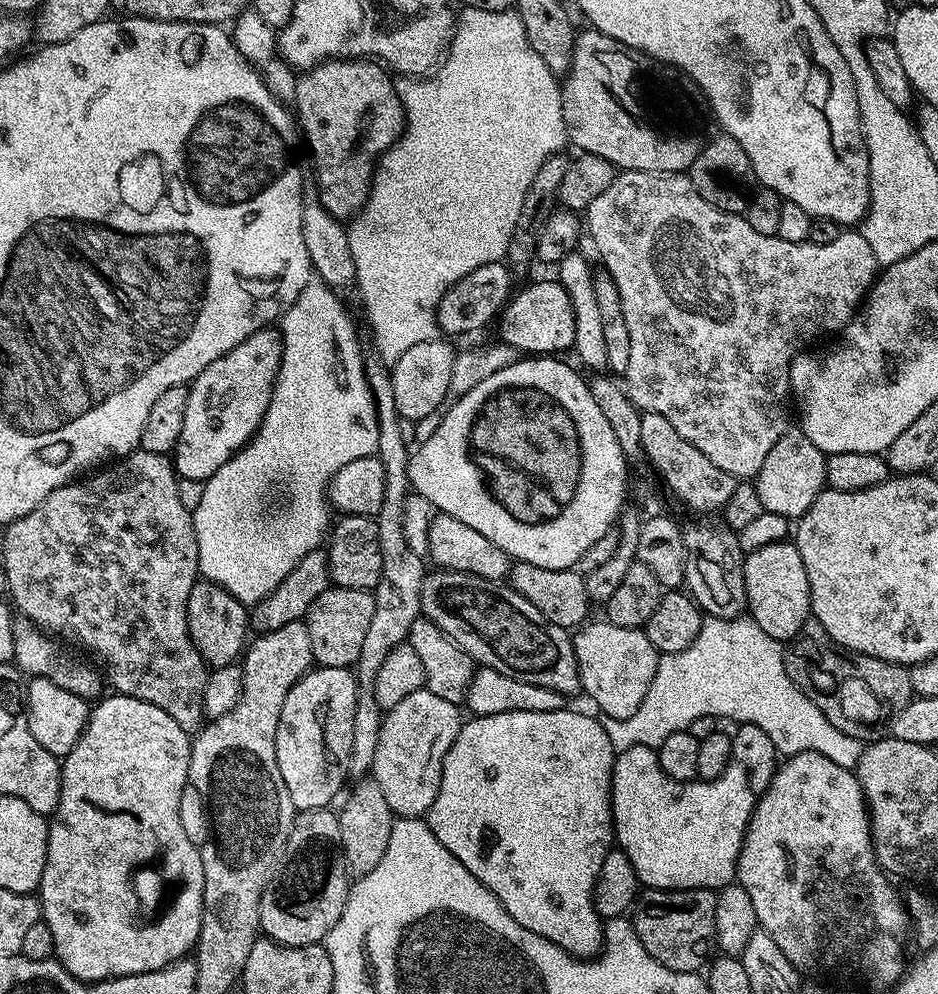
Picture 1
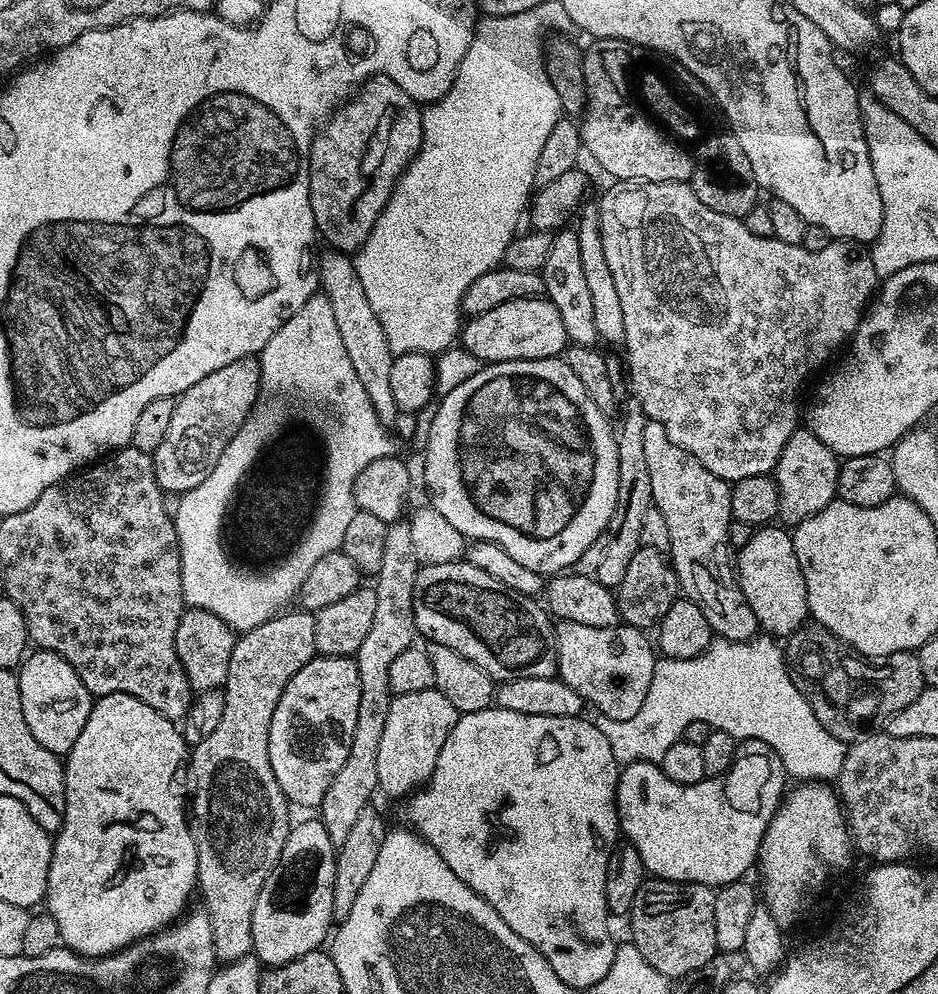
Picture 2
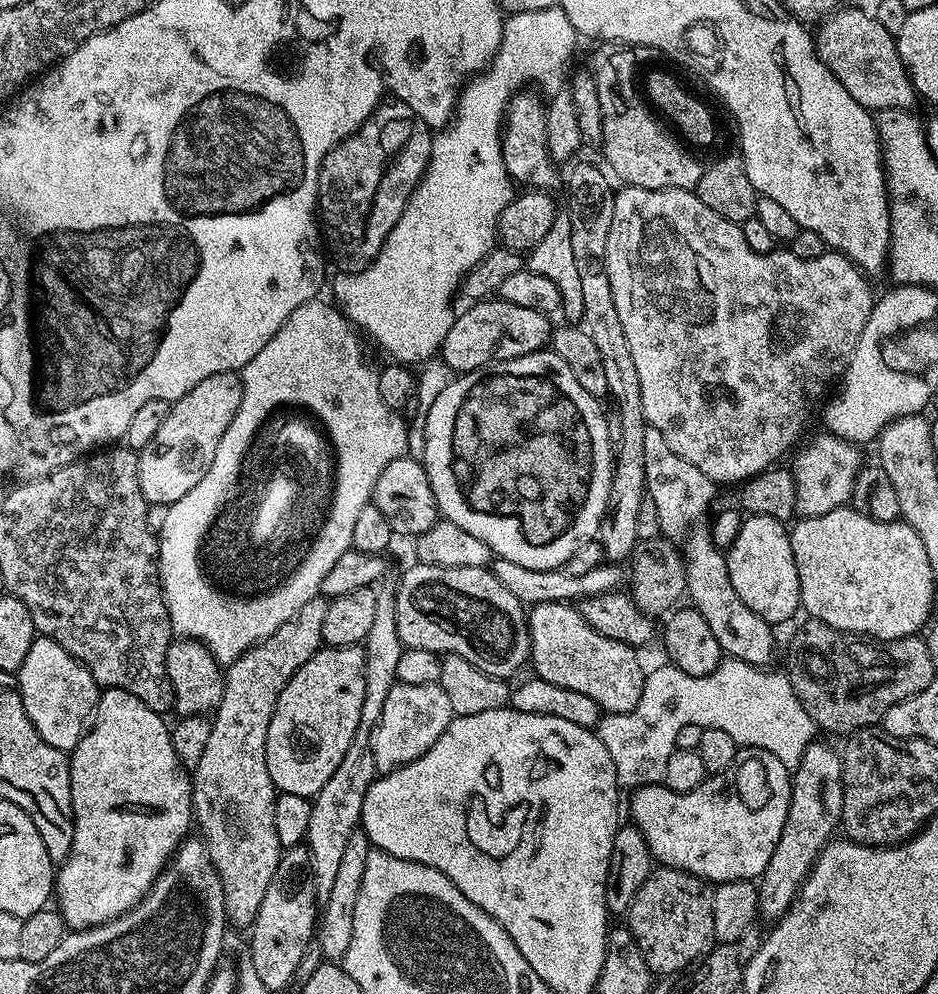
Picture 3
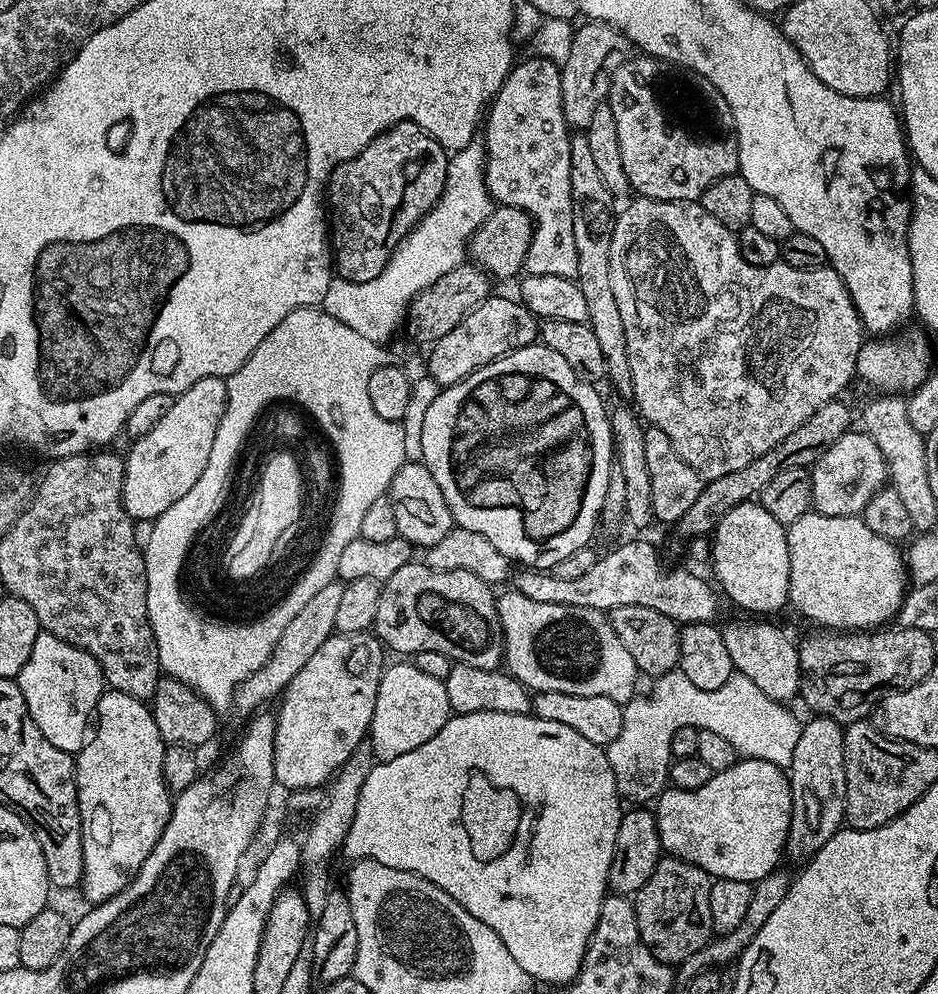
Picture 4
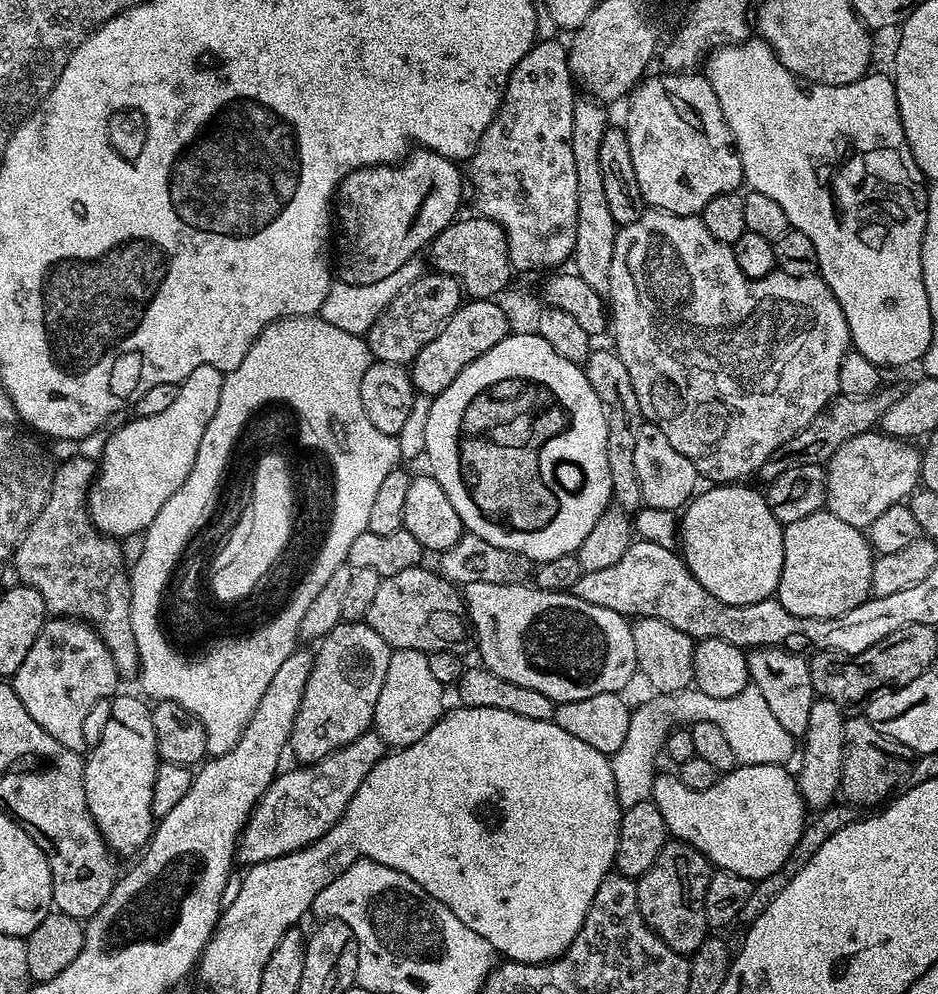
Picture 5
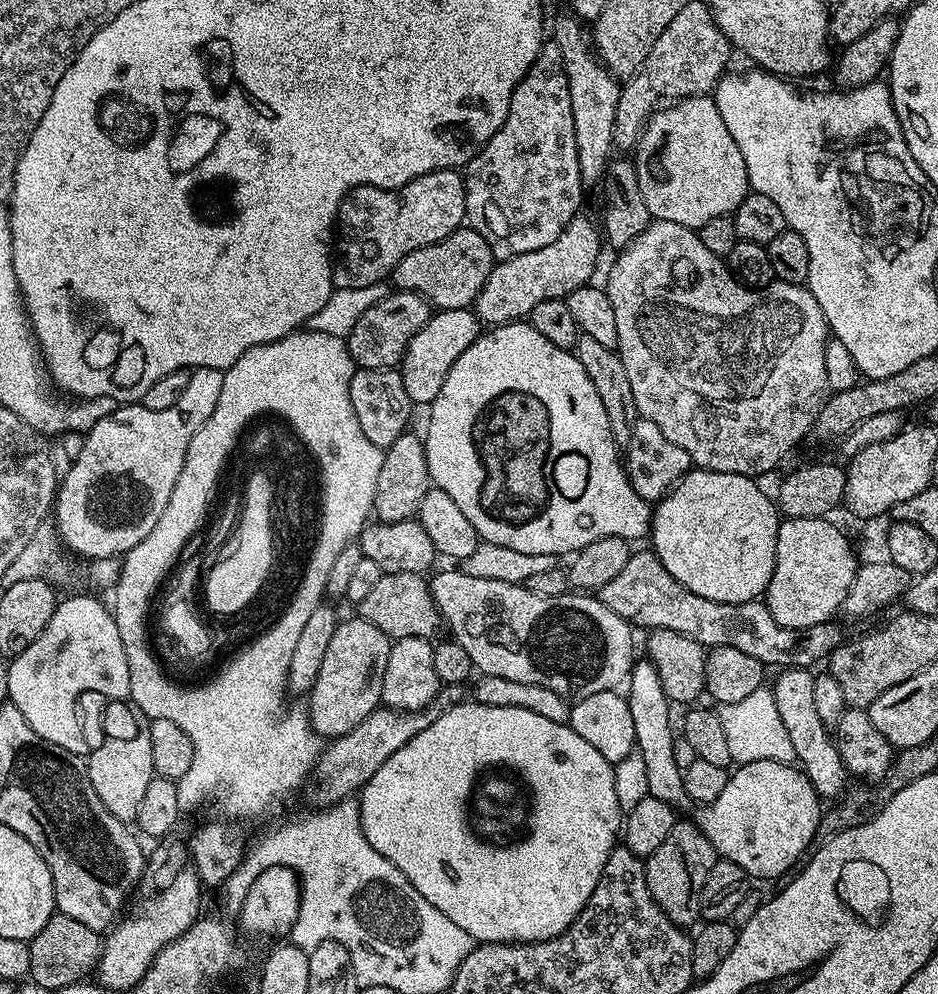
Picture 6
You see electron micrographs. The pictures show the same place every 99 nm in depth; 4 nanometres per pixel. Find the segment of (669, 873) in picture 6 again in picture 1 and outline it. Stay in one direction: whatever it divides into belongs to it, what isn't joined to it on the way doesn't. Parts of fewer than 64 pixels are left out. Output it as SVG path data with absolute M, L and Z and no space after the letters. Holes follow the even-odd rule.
M649 888L639 893L630 919L642 946L662 966L679 972L700 972L709 963L708 951L713 951L716 943L715 905L716 892L710 888Z

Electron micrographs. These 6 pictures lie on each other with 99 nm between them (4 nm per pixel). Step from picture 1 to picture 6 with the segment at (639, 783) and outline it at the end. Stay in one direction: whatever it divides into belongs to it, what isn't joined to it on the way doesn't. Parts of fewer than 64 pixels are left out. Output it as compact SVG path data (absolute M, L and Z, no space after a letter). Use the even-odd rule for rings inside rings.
M637 659L632 666L632 674L626 681L626 699L630 706L630 718L634 718L634 734L636 746L642 754L642 762L646 762L646 778L650 785L649 796L662 798L662 802L673 806L685 803L684 773L674 762L674 731L668 721L670 701L662 690L662 682L658 678L658 670L654 670L651 660ZM759 760L739 765L729 775L722 794L703 805L694 822L710 838L717 857L742 866L749 877L772 880L783 872L791 873L813 847L821 811L822 798L803 770L792 764Z

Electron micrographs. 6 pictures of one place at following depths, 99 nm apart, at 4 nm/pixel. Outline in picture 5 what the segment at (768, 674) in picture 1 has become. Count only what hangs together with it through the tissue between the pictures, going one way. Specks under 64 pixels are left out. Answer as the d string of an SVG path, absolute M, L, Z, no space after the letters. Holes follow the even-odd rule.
M693 686L683 688L681 692L656 694L651 698L653 700L646 701L641 708L632 708L630 730L626 730L626 739L610 756L614 790L618 794L621 809L638 806L638 802L652 798L654 778L658 775L656 759L661 759L668 733L677 726L714 722L714 726L718 726L718 730L722 730L723 736L730 741L730 747L734 749L740 764L789 763L794 738L786 734L782 726L778 726L770 706L766 706L766 698L762 698L756 688L744 688L742 694L734 694L734 698L710 698L710 694L702 694Z

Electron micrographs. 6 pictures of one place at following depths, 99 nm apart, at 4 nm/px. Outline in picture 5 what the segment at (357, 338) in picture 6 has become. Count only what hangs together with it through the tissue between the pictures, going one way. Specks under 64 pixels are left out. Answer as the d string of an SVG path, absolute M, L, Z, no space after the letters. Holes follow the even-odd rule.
M433 271L431 275L422 274L417 280L410 282L410 286L403 288L390 302L390 306L386 306L382 314L378 314L374 326L366 334L368 351L372 353L373 361L411 365L412 359L420 353L422 346L426 346L426 342L434 342L448 319L460 309L460 282L442 272Z

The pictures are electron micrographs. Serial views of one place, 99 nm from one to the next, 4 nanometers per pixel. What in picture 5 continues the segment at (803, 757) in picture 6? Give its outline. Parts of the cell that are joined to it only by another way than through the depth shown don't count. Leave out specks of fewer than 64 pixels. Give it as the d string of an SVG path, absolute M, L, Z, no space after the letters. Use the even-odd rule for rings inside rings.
M787 647L753 648L747 653L748 678L751 687L766 698L766 706L774 714L778 726L786 730L793 738L803 738L806 734L806 722L810 722L810 706L814 699L812 691L812 675L810 663L799 652L793 652Z

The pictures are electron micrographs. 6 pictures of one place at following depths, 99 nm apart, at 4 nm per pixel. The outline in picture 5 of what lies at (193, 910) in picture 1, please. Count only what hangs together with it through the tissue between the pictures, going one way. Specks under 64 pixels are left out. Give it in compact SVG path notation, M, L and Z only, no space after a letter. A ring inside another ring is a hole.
M120 695L111 697L112 720L105 722L100 737L94 740L87 753L84 761L84 789L90 814L103 834L105 844L113 853L123 857L131 852L139 853L152 839L152 799L158 757L151 707L139 695Z

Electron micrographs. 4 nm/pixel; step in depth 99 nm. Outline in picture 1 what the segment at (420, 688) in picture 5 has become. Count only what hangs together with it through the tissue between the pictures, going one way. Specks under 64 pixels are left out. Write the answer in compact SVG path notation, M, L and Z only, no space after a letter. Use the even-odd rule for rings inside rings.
M421 690L402 698L398 706L384 712L384 721L378 730L378 750L374 750L374 762L370 773L371 779L382 786L382 794L389 804L393 817L423 817L434 806L434 798L438 798L438 786L442 782L442 766L450 746L454 746L454 738L458 738L462 723L461 709L455 704L446 702L446 698L438 698L438 694L430 694Z

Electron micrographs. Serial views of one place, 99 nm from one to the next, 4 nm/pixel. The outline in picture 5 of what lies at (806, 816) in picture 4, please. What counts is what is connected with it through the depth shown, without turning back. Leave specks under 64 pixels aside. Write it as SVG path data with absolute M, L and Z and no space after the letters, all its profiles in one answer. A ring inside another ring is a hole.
M823 698L813 699L810 706L810 722L806 722L806 734L802 738L804 753L800 756L798 783L805 805L819 810L828 807L837 799L844 761L844 721L841 705Z

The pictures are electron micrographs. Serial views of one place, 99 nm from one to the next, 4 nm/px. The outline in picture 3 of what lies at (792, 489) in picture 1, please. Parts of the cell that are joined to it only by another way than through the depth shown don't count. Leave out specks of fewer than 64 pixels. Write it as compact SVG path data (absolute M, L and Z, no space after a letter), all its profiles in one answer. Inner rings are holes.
M831 434L816 436L796 456L796 461L790 464L790 471L796 487L796 511L801 517L830 514L830 510L845 507L851 501L854 482L862 467L861 449L849 440L843 440Z

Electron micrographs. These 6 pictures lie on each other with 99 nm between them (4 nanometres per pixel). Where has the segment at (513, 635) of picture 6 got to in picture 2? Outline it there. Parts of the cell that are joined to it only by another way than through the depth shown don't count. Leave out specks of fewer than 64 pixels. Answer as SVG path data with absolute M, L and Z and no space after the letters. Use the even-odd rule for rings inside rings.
M563 621L556 628L557 673L570 690L578 690L585 702L591 707L593 704L600 716L615 720L634 718L642 710L642 702L646 702L646 690L650 690L658 659L653 641L644 636L647 635L641 629L623 622L615 628L599 628Z

